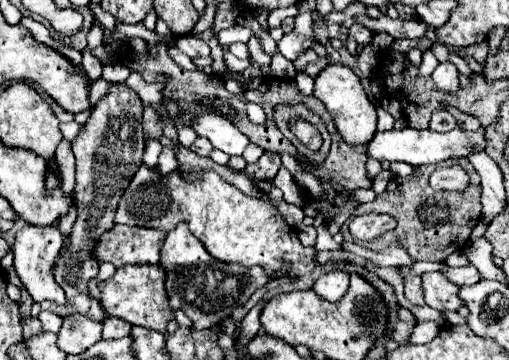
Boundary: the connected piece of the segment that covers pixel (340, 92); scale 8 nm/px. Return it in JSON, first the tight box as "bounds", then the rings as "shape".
{"bounds":[314,64,378,144],"shape":[[[328,64],[316,78],[314,78],[314,96],[320,98],[328,112],[334,118],[334,124],[338,128],[338,132],[342,134],[342,138],[348,144],[366,144],[368,140],[372,140],[372,136],[376,134],[376,124],[378,124],[378,116],[376,116],[376,106],[368,100],[364,86],[360,84],[360,78],[342,64]]]}

